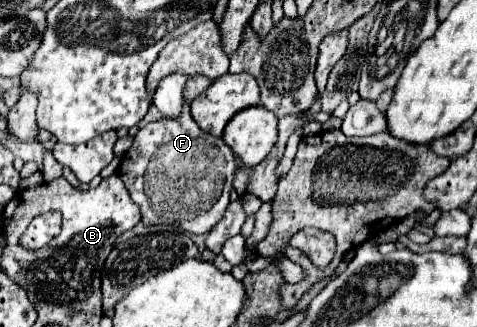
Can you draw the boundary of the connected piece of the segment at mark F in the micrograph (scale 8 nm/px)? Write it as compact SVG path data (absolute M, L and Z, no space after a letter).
M188 106L178 120L160 118L140 128L118 170L130 198L142 208L142 222L146 226L174 224L194 234L208 232L224 218L236 172L230 148L222 138L200 130Z

